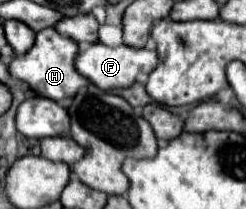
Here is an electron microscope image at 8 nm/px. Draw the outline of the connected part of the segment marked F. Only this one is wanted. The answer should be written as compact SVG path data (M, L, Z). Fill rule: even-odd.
M93 43L89 49L81 51L77 55L77 61L75 61L77 71L81 75L85 75L93 85L97 85L103 91L131 87L137 81L139 73L147 73L149 75L157 67L157 63L159 63L159 59L157 59L155 51L135 49L135 47L127 47L127 45L109 47L109 45L103 45L103 43Z

